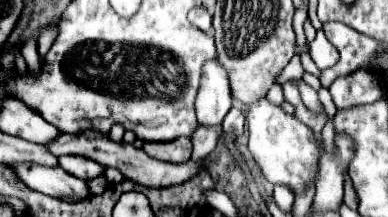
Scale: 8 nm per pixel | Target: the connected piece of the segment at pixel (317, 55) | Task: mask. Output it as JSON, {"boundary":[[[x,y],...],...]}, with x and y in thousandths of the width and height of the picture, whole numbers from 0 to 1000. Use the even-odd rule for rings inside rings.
{"boundary":[[[820,143],[814,180],[804,198],[794,198],[794,235],[799,235],[809,290],[820,300],[820,318],[845,318],[871,281],[871,226],[840,180],[835,143]]]}

